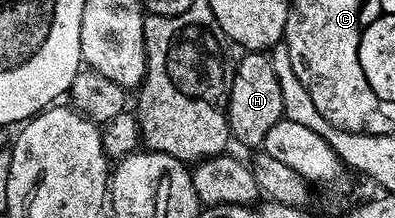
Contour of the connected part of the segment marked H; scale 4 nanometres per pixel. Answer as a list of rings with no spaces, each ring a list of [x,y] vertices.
[[[247,51],[244,56],[243,60],[238,60],[235,69],[233,85],[227,102],[227,120],[229,121],[231,138],[236,144],[239,142],[243,147],[259,149],[262,148],[265,133],[269,133],[269,129],[273,129],[273,125],[277,125],[277,121],[284,118],[281,85],[277,85],[277,73],[273,73],[270,54],[263,51]]]

